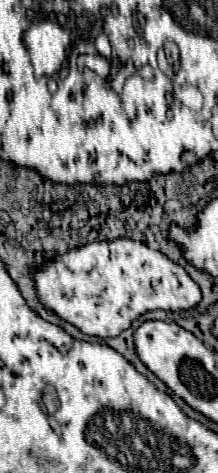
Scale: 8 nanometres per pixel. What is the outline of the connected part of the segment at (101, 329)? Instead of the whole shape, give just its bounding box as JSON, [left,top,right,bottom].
[34,239,202,337]

